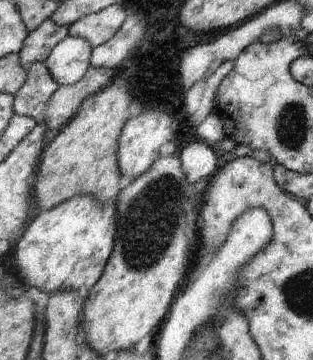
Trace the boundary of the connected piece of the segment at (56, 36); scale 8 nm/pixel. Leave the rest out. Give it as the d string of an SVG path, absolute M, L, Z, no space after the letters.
M46 19L36 30L29 32L17 54L20 66L28 68L34 62L45 62L54 46L69 35L68 28L69 26L58 26Z

